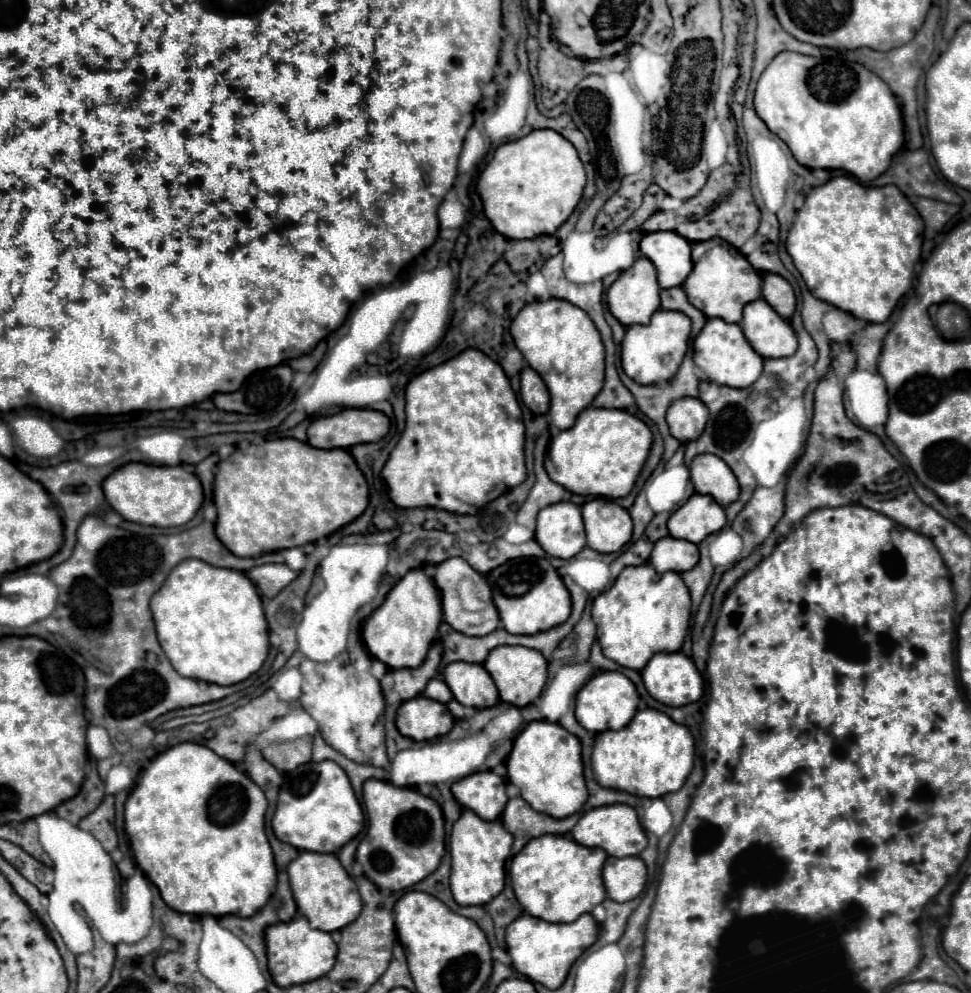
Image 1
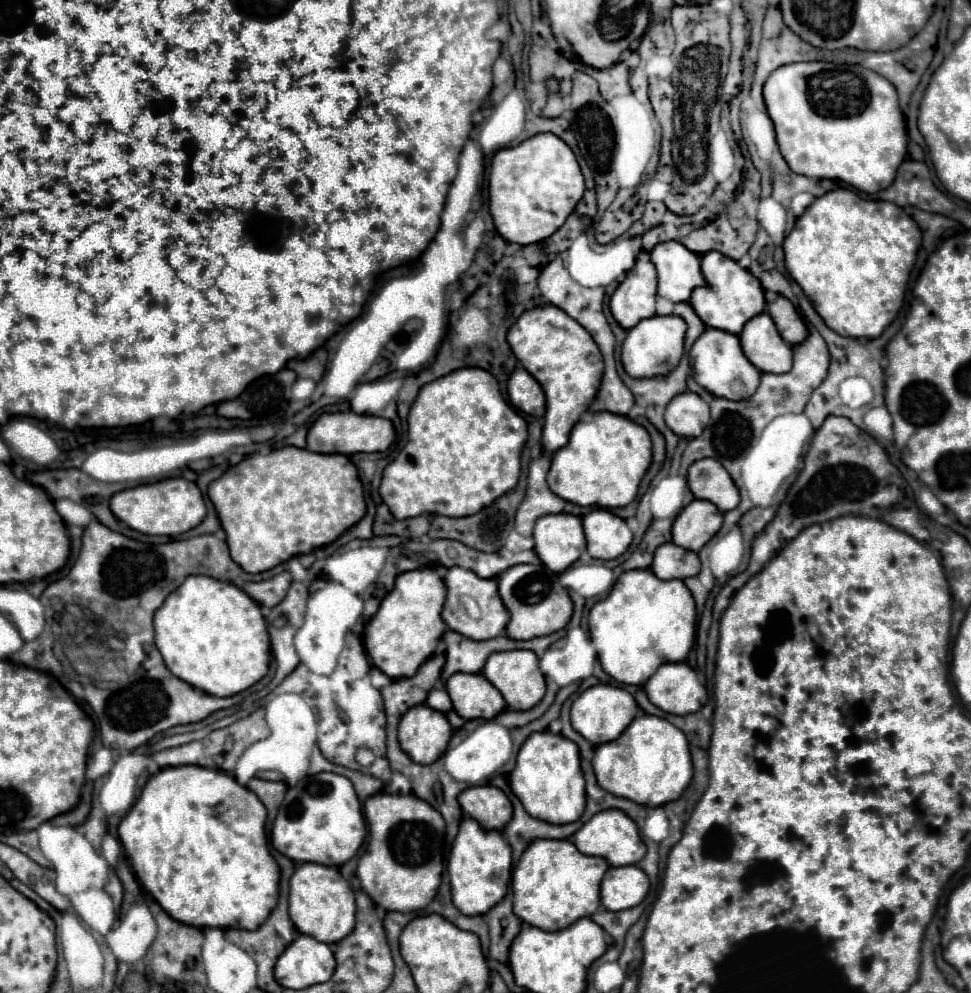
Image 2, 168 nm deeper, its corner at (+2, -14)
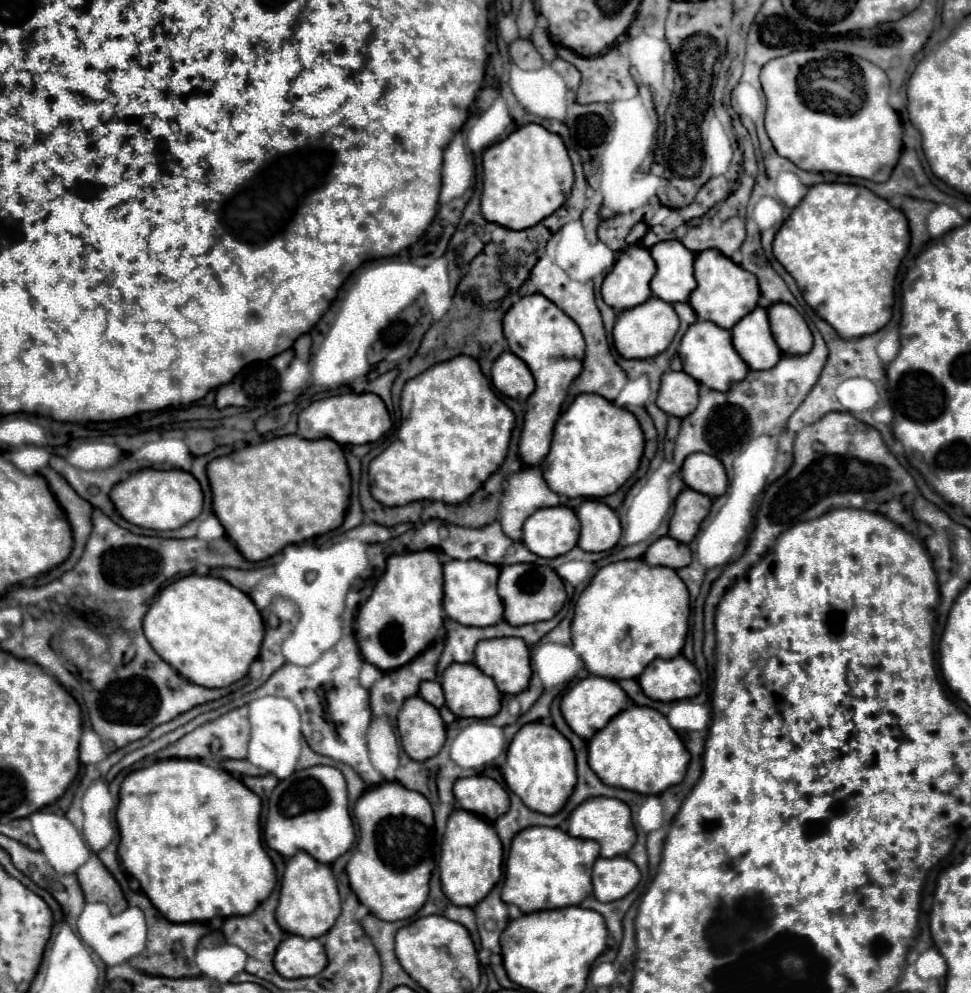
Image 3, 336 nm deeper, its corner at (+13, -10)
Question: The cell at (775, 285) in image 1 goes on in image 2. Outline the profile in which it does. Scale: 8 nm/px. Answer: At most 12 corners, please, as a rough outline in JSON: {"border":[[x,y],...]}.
{"border":[[789,299],[767,303],[789,345],[807,337],[805,323]]}

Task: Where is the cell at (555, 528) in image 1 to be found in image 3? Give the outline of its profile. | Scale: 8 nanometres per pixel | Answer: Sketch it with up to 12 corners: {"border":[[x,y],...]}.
{"border":[[570,507],[538,509],[524,545],[538,557],[568,553],[580,535]]}

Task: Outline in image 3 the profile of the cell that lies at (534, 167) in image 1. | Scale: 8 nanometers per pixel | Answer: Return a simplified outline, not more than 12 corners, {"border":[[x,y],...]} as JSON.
{"border":[[528,123],[484,151],[482,215],[528,229],[570,195],[560,135]]}

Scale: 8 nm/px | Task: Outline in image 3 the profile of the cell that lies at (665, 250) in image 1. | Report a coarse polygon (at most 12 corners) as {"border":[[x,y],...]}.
{"border":[[680,241],[650,249],[652,295],[688,301],[696,289],[694,253]]}

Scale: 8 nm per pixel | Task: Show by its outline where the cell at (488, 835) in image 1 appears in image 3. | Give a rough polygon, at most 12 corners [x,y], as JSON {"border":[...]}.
{"border":[[456,809],[438,867],[454,905],[474,907],[502,875],[494,825]]}

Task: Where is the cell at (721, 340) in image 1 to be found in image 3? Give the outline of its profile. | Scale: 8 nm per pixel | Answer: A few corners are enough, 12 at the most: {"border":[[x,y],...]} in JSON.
{"border":[[692,323],[680,341],[684,371],[728,391],[750,371],[730,331]]}

